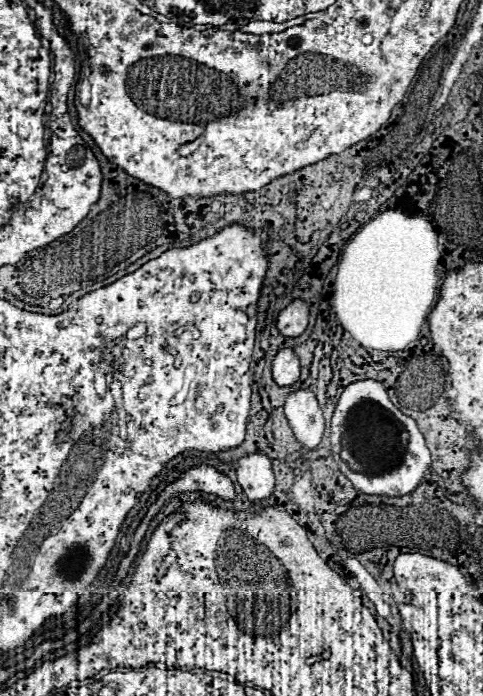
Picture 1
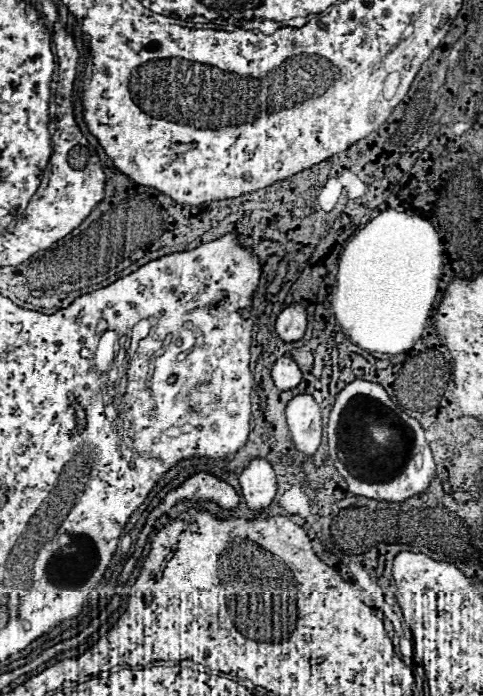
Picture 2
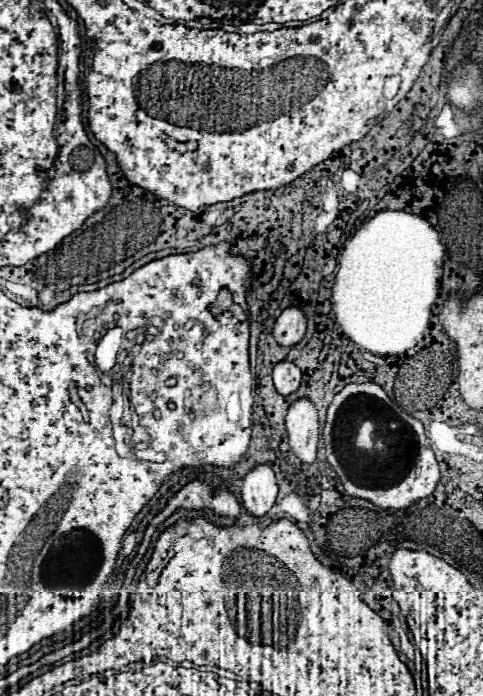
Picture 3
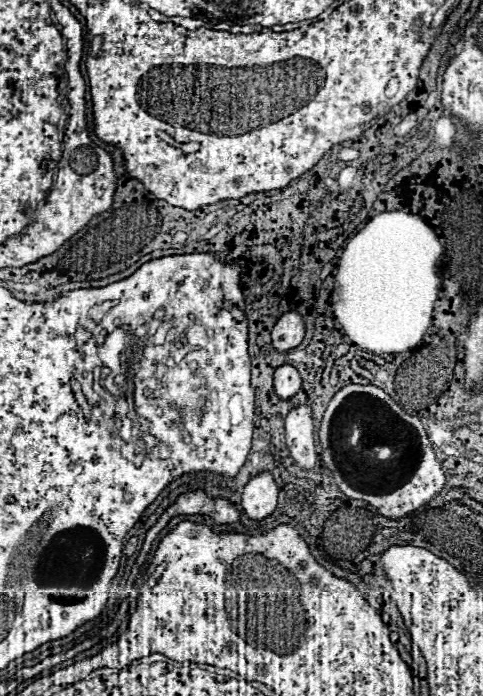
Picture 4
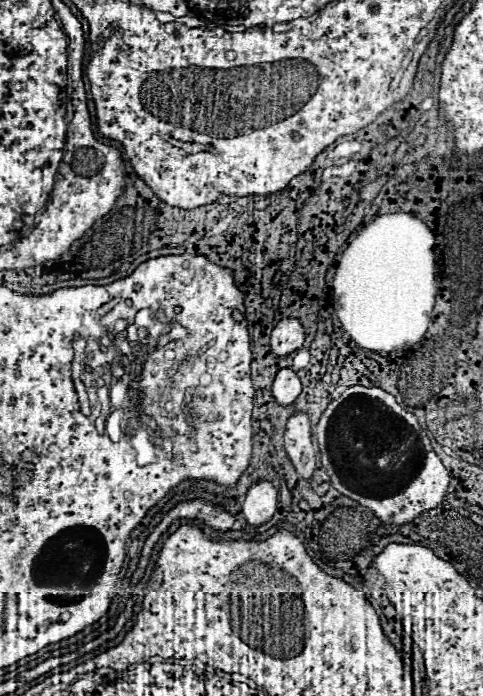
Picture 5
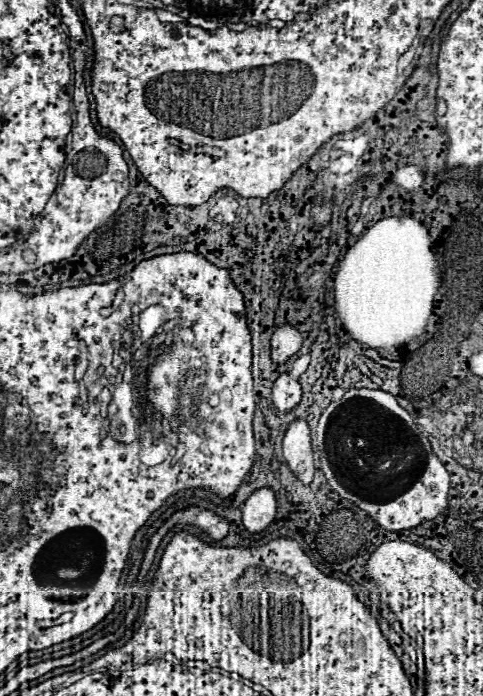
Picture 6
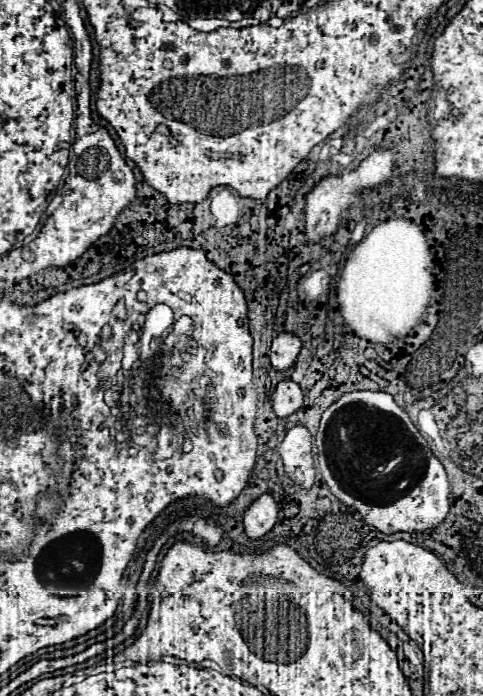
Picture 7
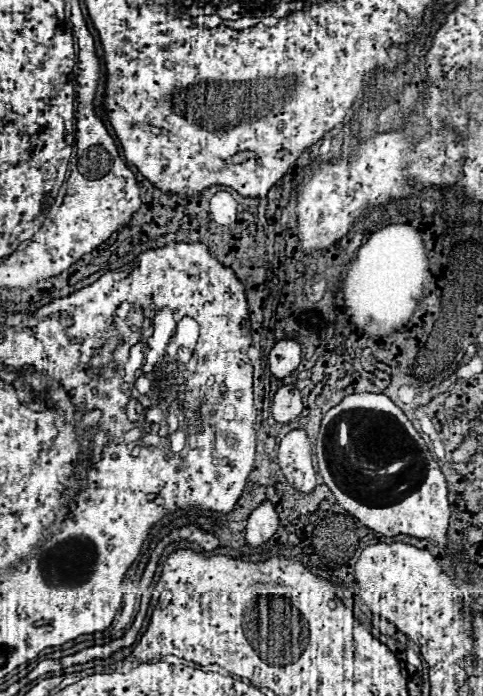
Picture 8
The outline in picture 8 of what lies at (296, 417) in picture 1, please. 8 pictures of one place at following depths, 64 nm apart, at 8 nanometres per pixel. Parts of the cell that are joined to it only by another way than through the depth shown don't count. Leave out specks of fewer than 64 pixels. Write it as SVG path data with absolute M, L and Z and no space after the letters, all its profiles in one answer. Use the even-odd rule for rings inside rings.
M304 430L288 432L278 448L278 462L282 474L294 490L310 494L316 488L316 474L312 466L312 446Z

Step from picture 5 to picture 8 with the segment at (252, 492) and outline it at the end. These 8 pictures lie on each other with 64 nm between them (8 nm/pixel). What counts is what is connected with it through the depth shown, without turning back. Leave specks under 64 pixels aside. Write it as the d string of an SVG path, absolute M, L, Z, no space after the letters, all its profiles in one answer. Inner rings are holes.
M262 502L248 518L246 524L246 542L252 548L262 546L264 542L268 542L276 530L280 526L278 514L274 512L274 506L270 502Z

